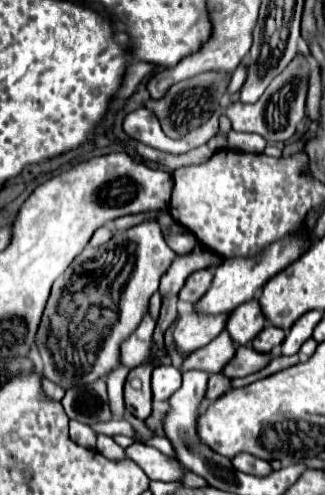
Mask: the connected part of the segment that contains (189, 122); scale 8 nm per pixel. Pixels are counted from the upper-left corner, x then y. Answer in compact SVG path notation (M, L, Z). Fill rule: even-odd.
M207 71L207 73L195 75L191 79L185 79L185 81L171 85L161 99L147 99L143 103L143 107L155 113L165 135L169 135L171 139L179 139L185 133L189 133L191 129L209 121L209 117L221 107L221 99L223 97L227 99L227 85L229 85L229 77L225 73Z

